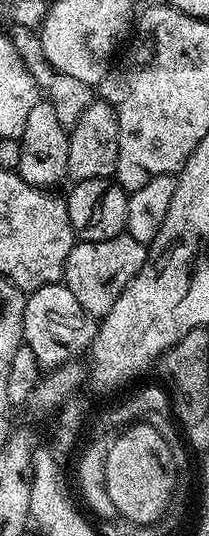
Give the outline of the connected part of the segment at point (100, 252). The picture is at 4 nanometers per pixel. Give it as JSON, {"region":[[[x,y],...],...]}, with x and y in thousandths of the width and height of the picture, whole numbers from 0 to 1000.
{"region":[[[569,437],[526,448],[469,448],[464,451],[368,450],[349,459],[335,478],[306,487],[301,532],[354,545],[373,567],[445,590],[493,590],[545,575],[545,560],[584,552],[603,530],[660,515],[679,493],[708,483],[708,459],[694,453],[641,448],[608,437]]]}

